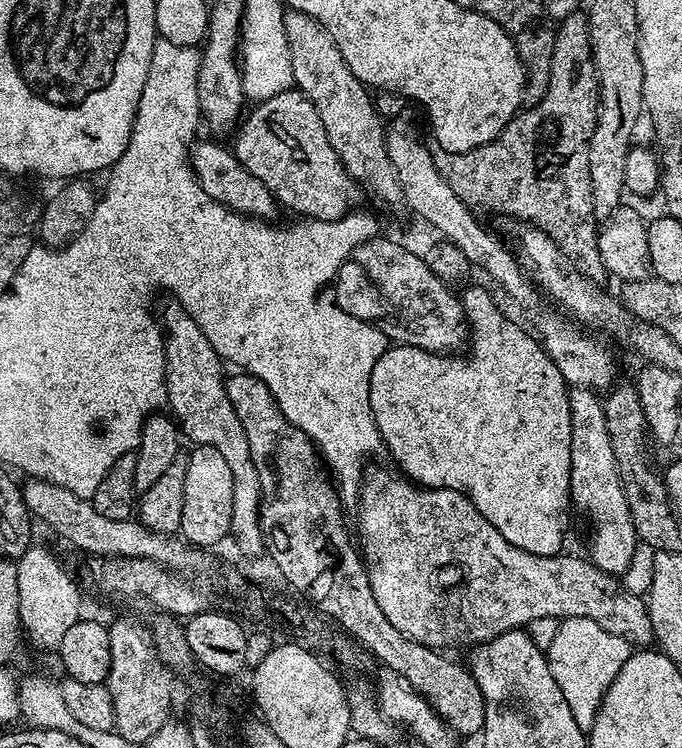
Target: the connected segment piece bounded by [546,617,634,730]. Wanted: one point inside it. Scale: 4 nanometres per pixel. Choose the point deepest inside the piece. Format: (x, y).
(583, 652)

